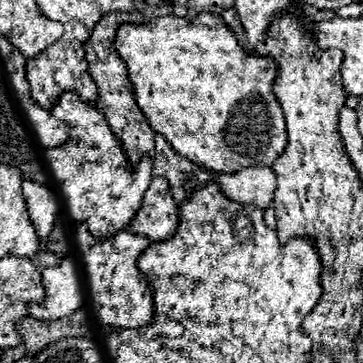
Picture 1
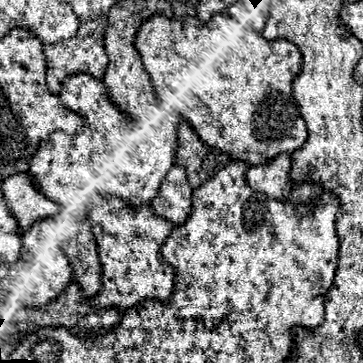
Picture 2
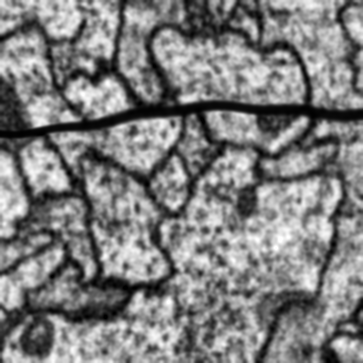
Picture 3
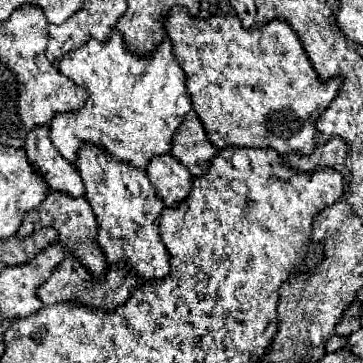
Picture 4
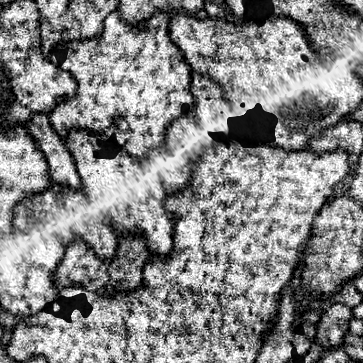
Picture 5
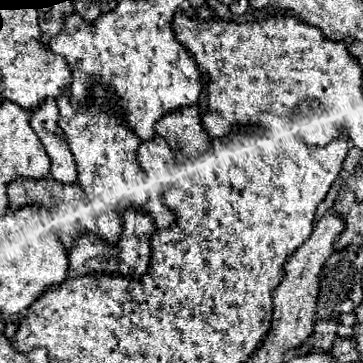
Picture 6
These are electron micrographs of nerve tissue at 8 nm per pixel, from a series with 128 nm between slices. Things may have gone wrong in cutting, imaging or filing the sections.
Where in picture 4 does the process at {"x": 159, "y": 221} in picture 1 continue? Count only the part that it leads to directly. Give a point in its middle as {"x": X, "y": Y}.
{"x": 173, "y": 182}

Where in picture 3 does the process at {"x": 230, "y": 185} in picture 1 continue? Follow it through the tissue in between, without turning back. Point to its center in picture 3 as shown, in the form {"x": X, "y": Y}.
{"x": 293, "y": 162}

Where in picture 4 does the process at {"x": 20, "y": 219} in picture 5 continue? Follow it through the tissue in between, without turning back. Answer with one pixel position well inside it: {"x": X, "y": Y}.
{"x": 75, "y": 220}

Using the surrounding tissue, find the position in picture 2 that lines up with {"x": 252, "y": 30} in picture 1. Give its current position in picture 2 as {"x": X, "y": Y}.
{"x": 265, "y": 20}

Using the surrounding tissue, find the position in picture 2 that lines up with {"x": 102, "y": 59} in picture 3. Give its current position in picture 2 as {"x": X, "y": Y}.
{"x": 98, "y": 50}

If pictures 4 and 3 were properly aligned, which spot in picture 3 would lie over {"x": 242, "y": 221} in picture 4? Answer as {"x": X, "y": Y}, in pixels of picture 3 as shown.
{"x": 242, "y": 212}

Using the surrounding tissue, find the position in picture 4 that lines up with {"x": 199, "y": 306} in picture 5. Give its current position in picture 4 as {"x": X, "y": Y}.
{"x": 194, "y": 309}

